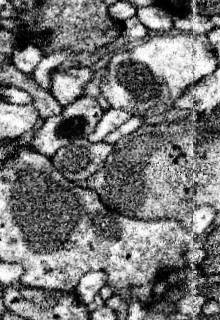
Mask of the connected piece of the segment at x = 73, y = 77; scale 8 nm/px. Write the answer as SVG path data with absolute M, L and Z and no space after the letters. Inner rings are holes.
M72 68L68 72L52 72L52 94L58 104L68 106L72 100L84 96L84 86L92 80L92 68Z

